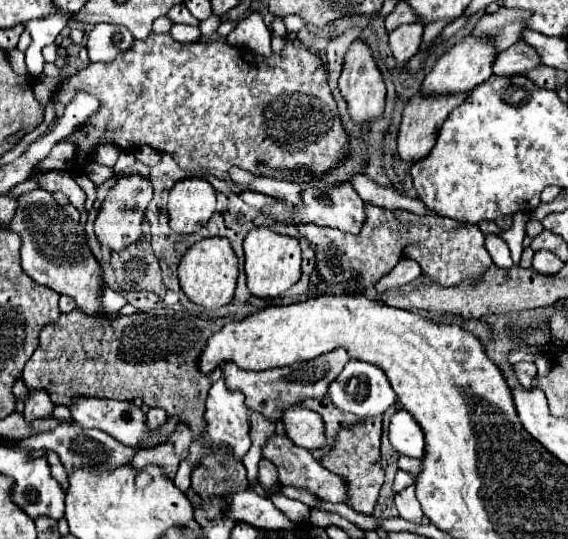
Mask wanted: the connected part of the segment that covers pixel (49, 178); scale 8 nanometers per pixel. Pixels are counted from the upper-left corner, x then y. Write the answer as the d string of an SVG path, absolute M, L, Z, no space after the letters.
M49 170L49 172L37 172L31 174L29 180L37 182L41 188L49 192L63 192L71 204L75 204L81 210L81 226L84 228L88 219L85 212L85 192L77 186L73 176L67 170Z

